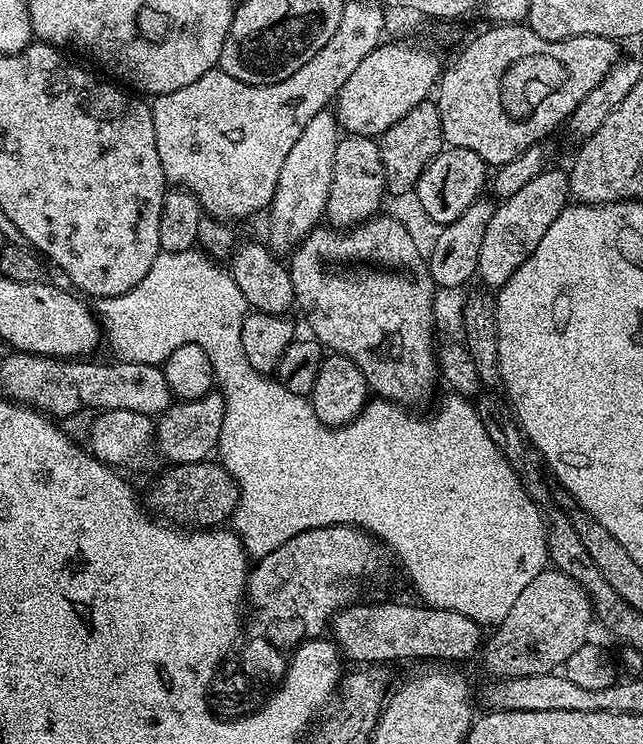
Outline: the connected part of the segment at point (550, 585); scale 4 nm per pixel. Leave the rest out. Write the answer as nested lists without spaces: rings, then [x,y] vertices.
[[[555,570],[537,571],[530,586],[518,594],[510,616],[482,644],[484,668],[492,678],[541,676],[563,669],[567,660],[583,644],[589,643],[588,631],[594,628],[592,600],[586,590],[566,574]]]

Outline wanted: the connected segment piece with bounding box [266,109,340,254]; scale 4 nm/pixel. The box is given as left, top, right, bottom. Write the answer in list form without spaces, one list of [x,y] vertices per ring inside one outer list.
[[[324,109],[310,118],[301,137],[294,142],[282,166],[274,198],[268,208],[270,222],[266,240],[274,252],[284,254],[291,251],[321,223],[328,207],[330,182],[333,181],[334,150],[339,139],[339,120],[333,111]]]

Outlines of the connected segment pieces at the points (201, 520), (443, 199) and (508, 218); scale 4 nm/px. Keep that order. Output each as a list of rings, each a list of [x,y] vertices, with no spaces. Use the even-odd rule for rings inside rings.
[[[212,458],[202,464],[168,466],[168,469],[153,482],[152,489],[148,492],[148,500],[146,496],[147,507],[157,517],[192,530],[207,530],[231,521],[239,501],[238,482],[226,471],[223,464]]]
[[[445,147],[426,166],[426,170],[418,178],[414,189],[414,197],[420,203],[420,208],[436,223],[443,226],[454,222],[475,200],[481,199],[486,181],[490,176],[489,165],[484,163],[474,150],[465,148]]]
[[[555,166],[538,174],[538,178],[530,178],[530,182],[526,182],[526,186],[522,186],[522,190],[518,190],[518,194],[510,194],[510,198],[499,201],[490,218],[490,226],[486,226],[486,235],[482,238],[482,250],[478,250],[476,271],[478,280],[484,283],[481,285],[492,290],[499,290],[512,277],[514,270],[518,270],[518,266],[522,266],[522,262],[526,262],[526,258],[530,258],[530,254],[534,254],[534,246],[538,246],[538,242],[542,242],[542,234],[546,234],[546,230],[554,222],[554,218],[558,218],[558,214],[562,214],[562,210],[567,208],[569,203],[567,171],[559,172]]]

